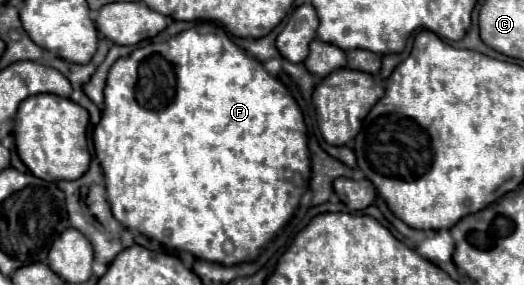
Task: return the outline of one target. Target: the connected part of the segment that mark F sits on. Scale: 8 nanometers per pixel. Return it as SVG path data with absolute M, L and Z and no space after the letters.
M202 22L190 30L184 30L172 36L168 42L162 44L144 44L136 48L130 56L116 60L110 68L106 90L104 90L104 112L100 124L94 128L92 142L96 150L96 158L104 170L106 178L106 194L112 214L118 222L122 222L128 230L140 232L152 240L158 240L166 248L172 250L186 250L196 258L234 266L240 262L250 262L260 256L260 250L274 238L274 234L290 220L294 210L300 204L302 194L310 186L310 152L306 142L306 124L300 106L290 96L288 88L270 76L262 62L246 54L240 46L236 46L228 34L214 22Z

